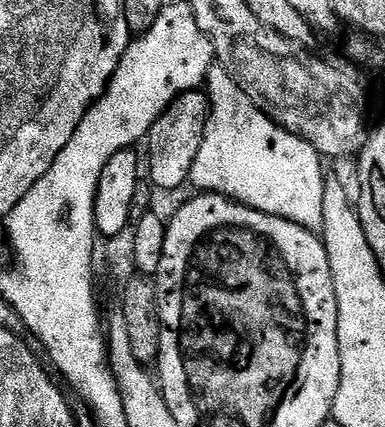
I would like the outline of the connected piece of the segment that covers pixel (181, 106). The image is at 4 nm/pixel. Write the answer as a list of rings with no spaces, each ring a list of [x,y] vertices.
[[[203,91],[186,92],[173,102],[164,113],[156,120],[156,125],[146,137],[146,145],[148,144],[148,160],[146,156],[146,172],[152,175],[152,180],[160,188],[172,192],[175,188],[180,188],[183,184],[189,183],[192,175],[192,167],[194,166],[194,158],[200,149],[200,140],[204,136],[204,122],[208,117],[208,109],[210,100]]]

